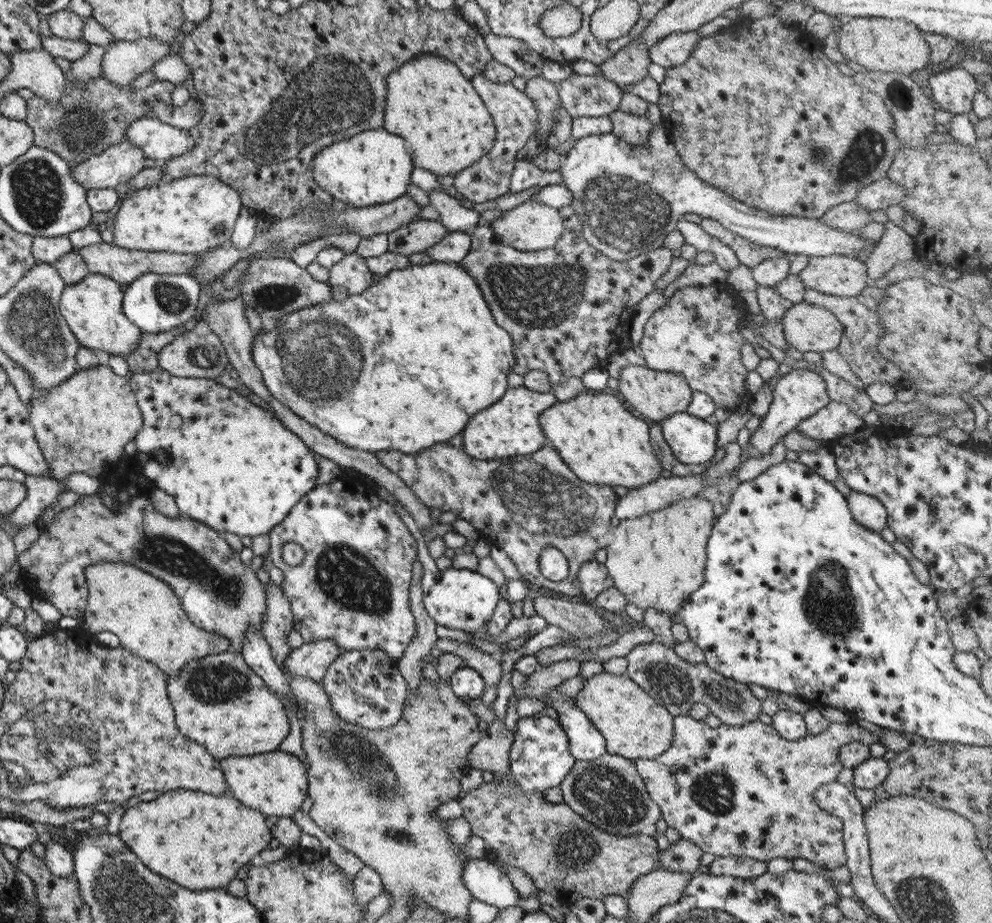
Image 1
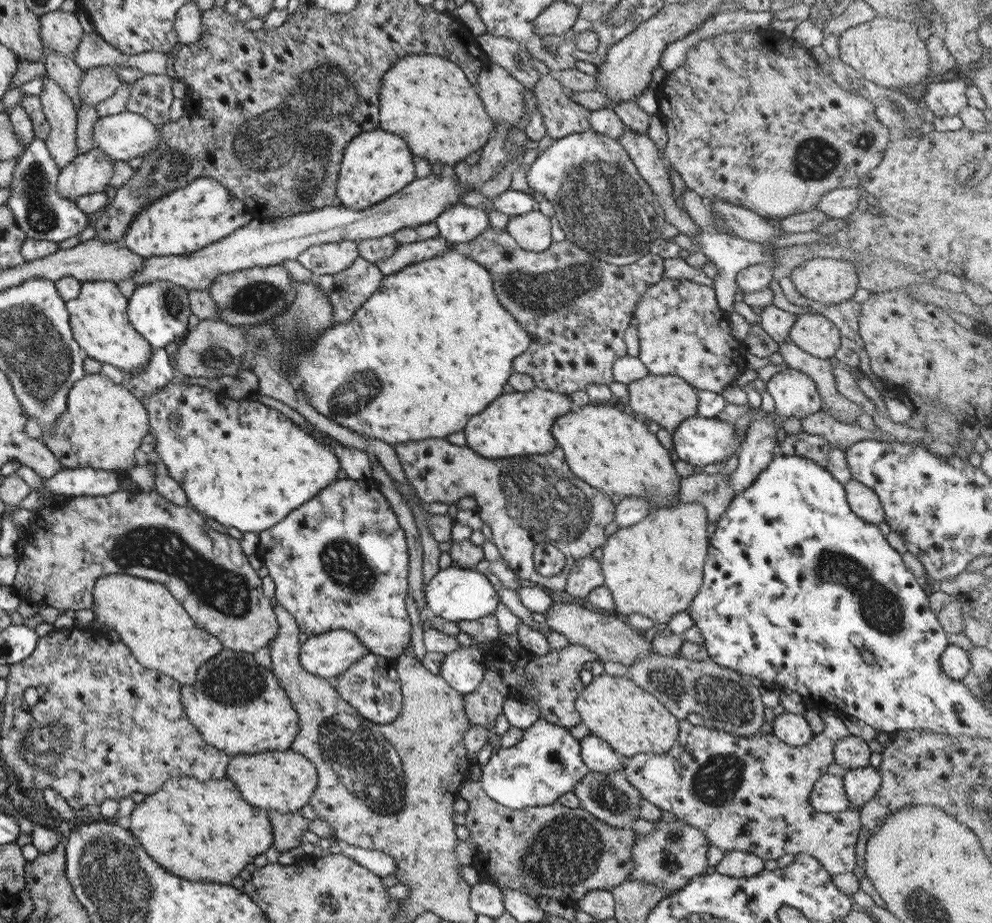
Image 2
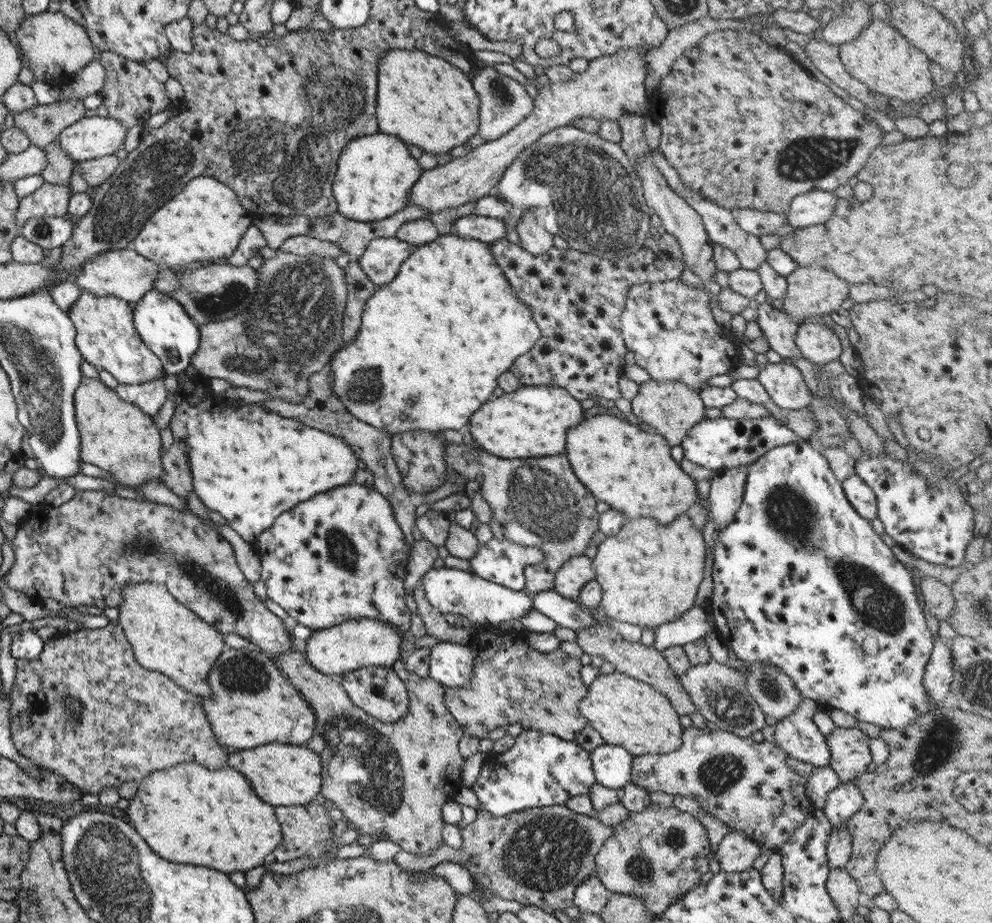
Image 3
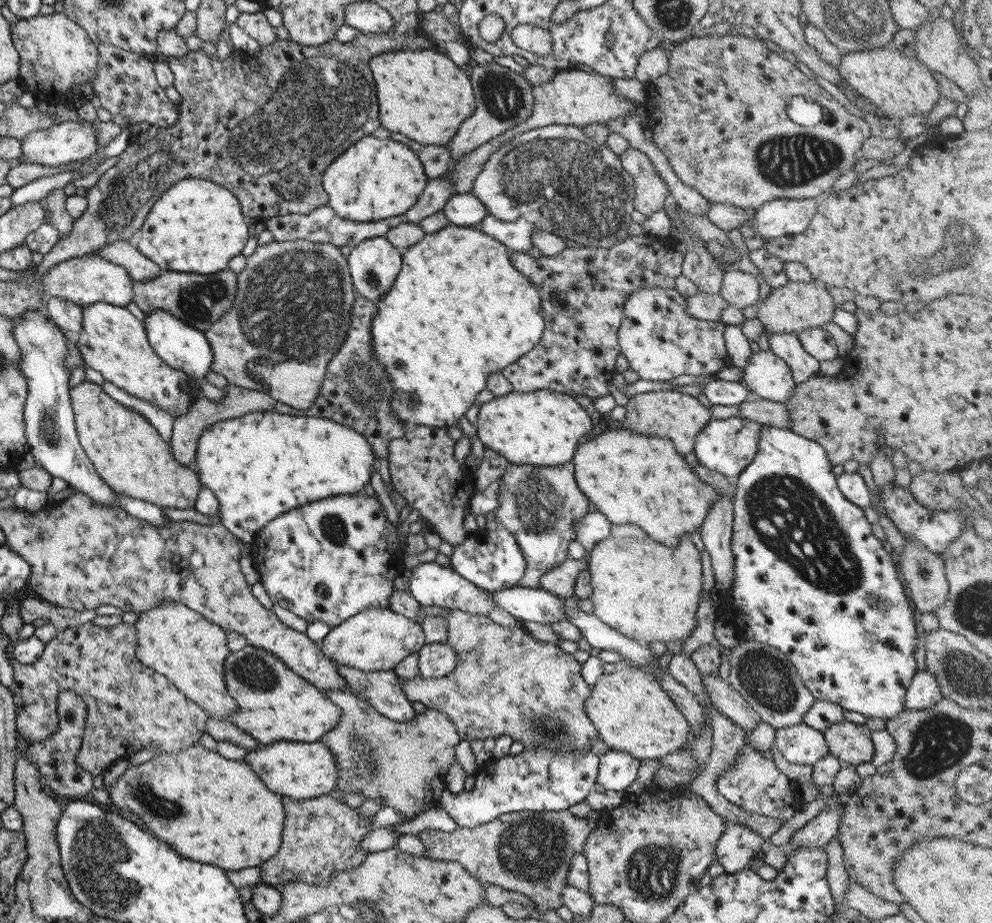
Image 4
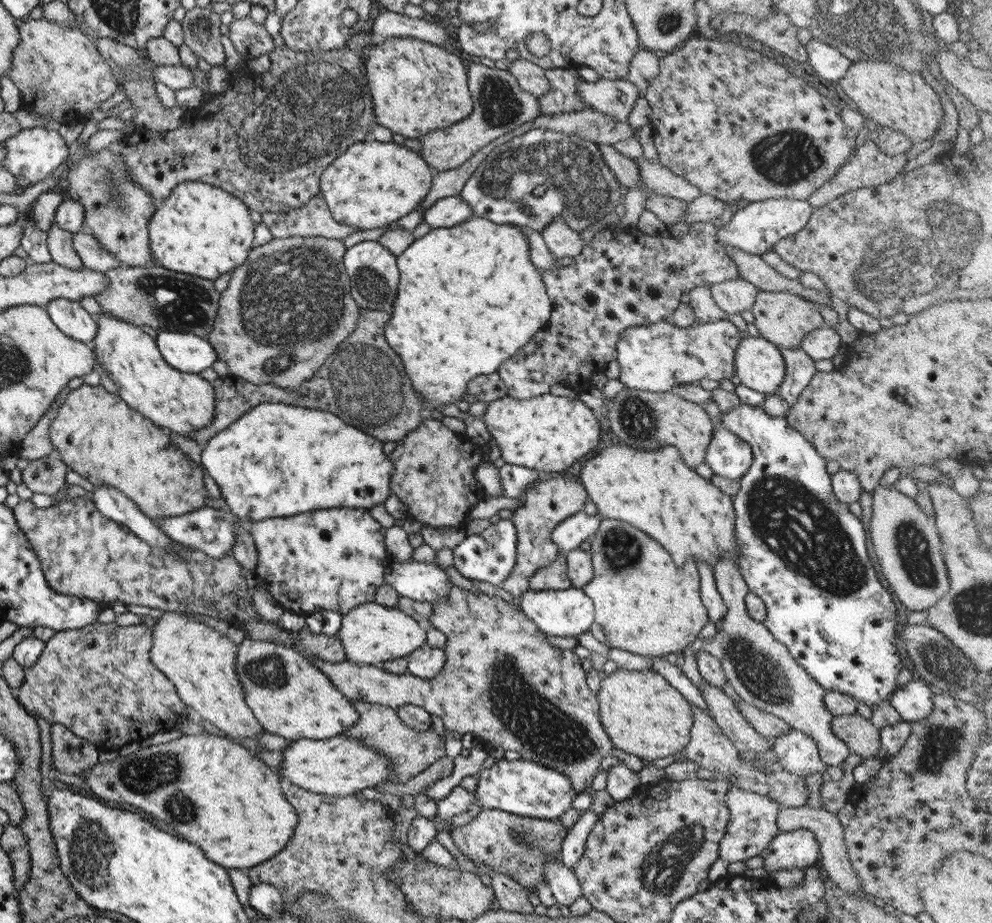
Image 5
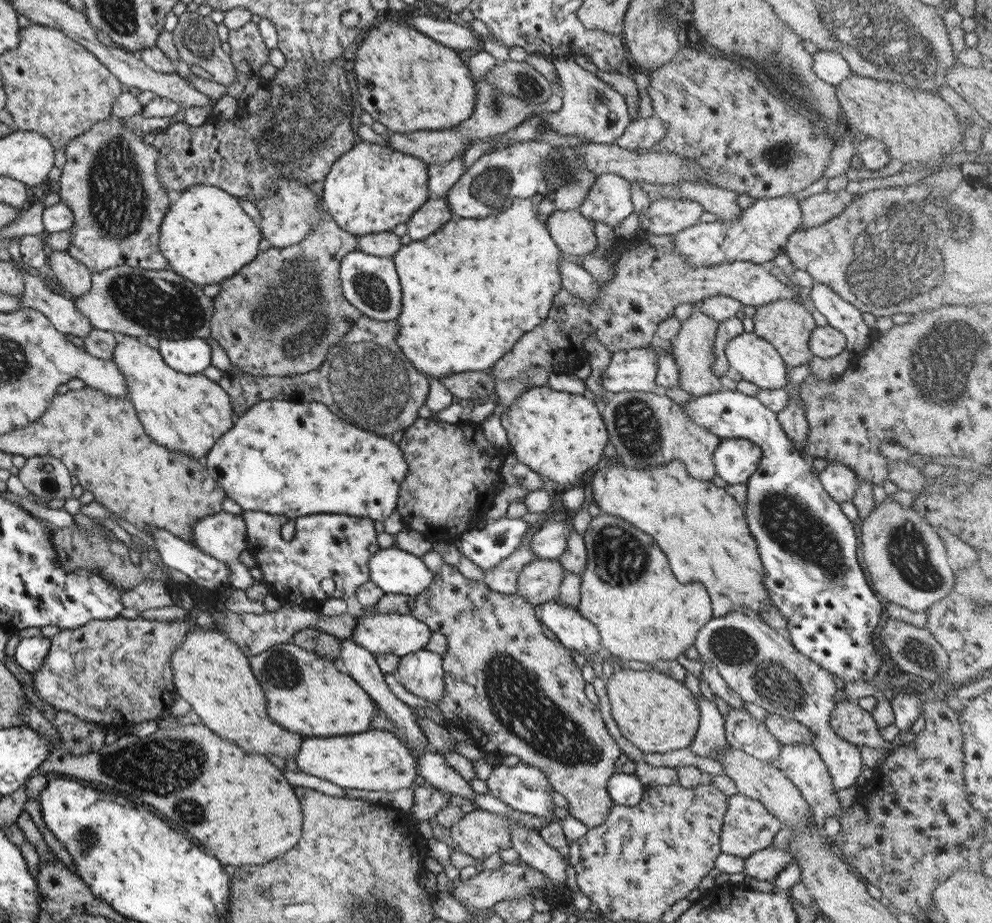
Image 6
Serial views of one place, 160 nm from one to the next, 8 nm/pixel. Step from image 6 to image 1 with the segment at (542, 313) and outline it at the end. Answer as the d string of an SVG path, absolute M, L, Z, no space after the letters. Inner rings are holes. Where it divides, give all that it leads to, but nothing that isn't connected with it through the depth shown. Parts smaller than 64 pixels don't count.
M433 262L425 265L410 265L401 270L392 270L377 283L369 285L363 292L345 297L344 300L327 299L319 305L305 307L283 314L270 330L261 329L254 336L251 347L252 361L260 370L267 392L293 414L308 422L320 432L342 442L349 448L377 453L379 450L398 450L403 454L415 454L433 444L449 442L451 436L459 434L467 420L497 402L506 391L507 374L512 371L512 340L509 334L495 324L489 307L485 304L481 291L458 263Z

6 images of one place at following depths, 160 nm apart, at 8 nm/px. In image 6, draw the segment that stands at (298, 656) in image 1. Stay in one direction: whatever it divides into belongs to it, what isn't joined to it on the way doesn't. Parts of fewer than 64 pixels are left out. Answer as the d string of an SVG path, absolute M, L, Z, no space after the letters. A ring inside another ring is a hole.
M369 612L357 618L350 639L372 655L375 654L394 654L402 657L406 654L423 649L428 643L431 628L419 622L410 614Z

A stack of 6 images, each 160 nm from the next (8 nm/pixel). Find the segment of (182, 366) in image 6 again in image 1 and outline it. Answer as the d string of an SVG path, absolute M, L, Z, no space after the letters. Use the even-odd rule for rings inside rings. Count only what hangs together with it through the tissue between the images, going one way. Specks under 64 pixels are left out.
M141 274L122 293L122 311L141 333L167 333L193 316L199 298L199 287L191 276L185 274Z

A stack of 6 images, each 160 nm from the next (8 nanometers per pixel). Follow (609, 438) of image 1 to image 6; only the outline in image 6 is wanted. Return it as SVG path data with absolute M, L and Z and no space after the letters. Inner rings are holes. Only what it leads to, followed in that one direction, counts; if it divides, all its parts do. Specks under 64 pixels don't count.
M680 460L637 470L623 466L621 462L610 461L608 466L599 468L591 476L591 495L602 513L622 519L648 534L658 548L667 556L673 576L680 582L700 582L710 598L712 617L737 613L743 607L751 610L761 619L762 608L772 606L764 584L764 570L757 553L757 545L747 528L743 506L724 488L717 488L711 482L695 480L687 474Z

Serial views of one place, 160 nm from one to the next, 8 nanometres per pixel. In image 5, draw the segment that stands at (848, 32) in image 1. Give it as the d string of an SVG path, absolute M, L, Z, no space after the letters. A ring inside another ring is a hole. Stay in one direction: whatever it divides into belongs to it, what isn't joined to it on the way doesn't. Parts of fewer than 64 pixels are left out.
M853 62L838 84L866 120L873 121L878 128L899 131L911 145L931 139L943 116L939 96L933 88L919 74L909 74L892 62Z

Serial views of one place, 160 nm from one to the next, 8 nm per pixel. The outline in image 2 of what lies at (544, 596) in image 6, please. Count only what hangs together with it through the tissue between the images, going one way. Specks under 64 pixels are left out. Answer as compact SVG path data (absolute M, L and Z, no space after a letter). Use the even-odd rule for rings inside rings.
M591 557L576 560L566 573L564 591L578 601L582 601L588 592L599 585L603 585L603 575L600 571L599 561Z

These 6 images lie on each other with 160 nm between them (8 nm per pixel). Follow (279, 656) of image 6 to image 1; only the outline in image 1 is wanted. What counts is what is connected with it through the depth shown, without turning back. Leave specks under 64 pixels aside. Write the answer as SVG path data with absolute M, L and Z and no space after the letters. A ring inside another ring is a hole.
M227 650L189 661L176 675L167 676L165 688L179 734L202 746L213 758L278 751L277 746L287 736L289 724L283 703L266 687L262 678L243 662L238 652Z

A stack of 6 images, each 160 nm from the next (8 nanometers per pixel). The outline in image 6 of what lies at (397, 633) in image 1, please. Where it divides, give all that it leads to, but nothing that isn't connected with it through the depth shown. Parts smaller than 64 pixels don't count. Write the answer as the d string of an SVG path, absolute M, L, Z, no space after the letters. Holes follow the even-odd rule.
M259 511L242 512L241 518L246 528L245 550L255 559L256 566L261 570L262 579L275 595L281 605L296 605L304 607L309 600L323 602L329 598L342 598L354 596L362 584L369 581L368 560L379 551L376 542L378 534L373 529L373 521L369 518L353 518L346 514L309 514L293 519L294 532L291 541L284 542L279 533L280 526L289 519L284 515L271 515ZM323 578L331 578L334 591L327 595L320 587Z

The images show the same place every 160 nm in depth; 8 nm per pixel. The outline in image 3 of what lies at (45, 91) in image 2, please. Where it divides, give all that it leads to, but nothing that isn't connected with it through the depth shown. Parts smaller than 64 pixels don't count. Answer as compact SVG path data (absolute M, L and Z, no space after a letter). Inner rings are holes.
M53 140L49 145L41 148L46 158L45 166L40 170L40 177L45 183L66 185L74 166L74 161L62 148L59 142Z

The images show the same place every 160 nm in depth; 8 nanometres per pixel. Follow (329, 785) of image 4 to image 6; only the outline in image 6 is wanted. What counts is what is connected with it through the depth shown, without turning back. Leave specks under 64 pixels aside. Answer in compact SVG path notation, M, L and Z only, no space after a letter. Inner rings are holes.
M369 729L347 736L305 738L299 744L295 764L300 772L328 780L348 790L397 790L412 788L419 782L417 762L399 738L386 730Z

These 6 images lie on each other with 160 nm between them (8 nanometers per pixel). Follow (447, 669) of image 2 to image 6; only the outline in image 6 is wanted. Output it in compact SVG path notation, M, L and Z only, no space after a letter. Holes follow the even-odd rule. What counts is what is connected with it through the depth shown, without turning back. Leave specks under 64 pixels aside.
M425 648L400 657L393 672L406 691L438 706L443 696L444 658Z

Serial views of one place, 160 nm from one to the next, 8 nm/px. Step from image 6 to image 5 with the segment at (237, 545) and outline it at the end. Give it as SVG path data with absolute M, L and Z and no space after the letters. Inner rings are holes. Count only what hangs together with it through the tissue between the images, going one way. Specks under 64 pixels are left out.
M204 507L175 518L161 518L161 520L154 522L171 541L179 542L179 544L193 548L193 550L201 550L209 558L223 558L223 556L231 554L231 550L235 546L233 524L239 523L239 519L226 509L219 510L211 507Z

